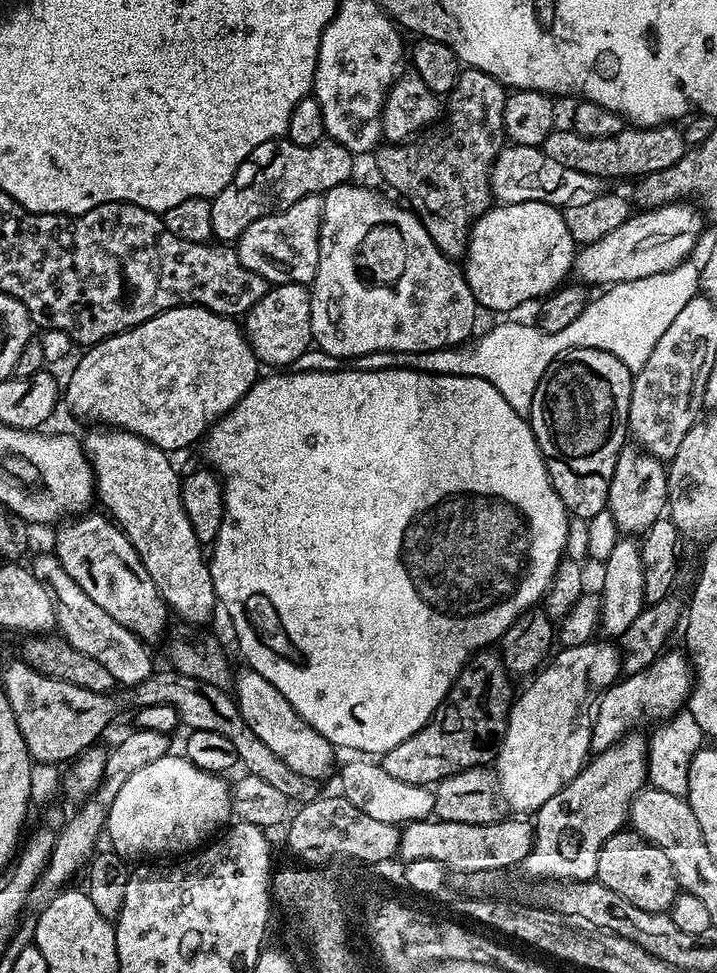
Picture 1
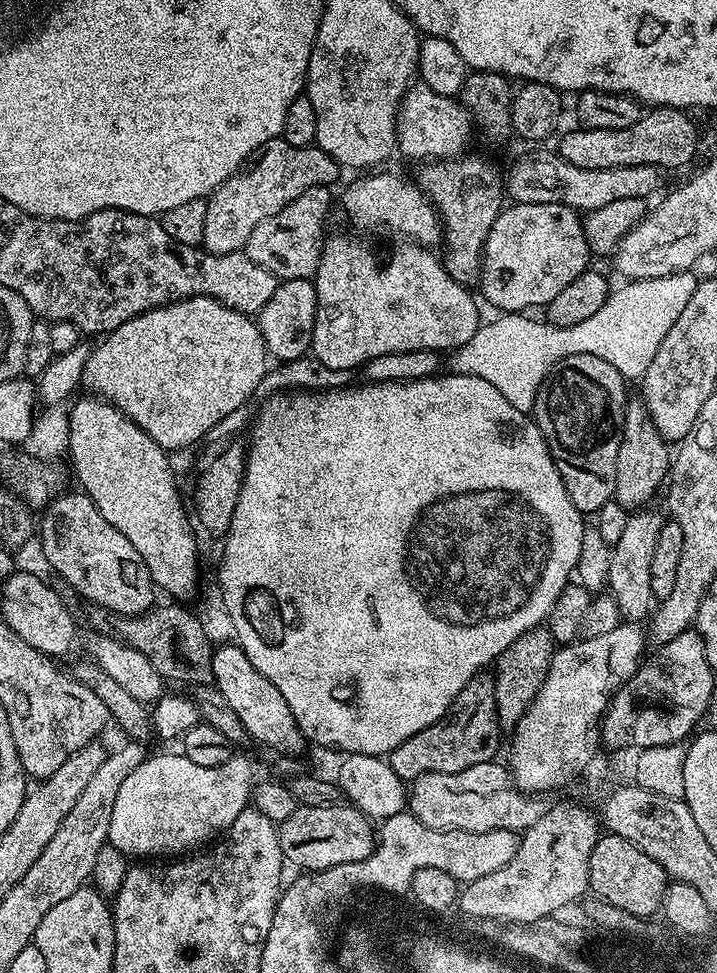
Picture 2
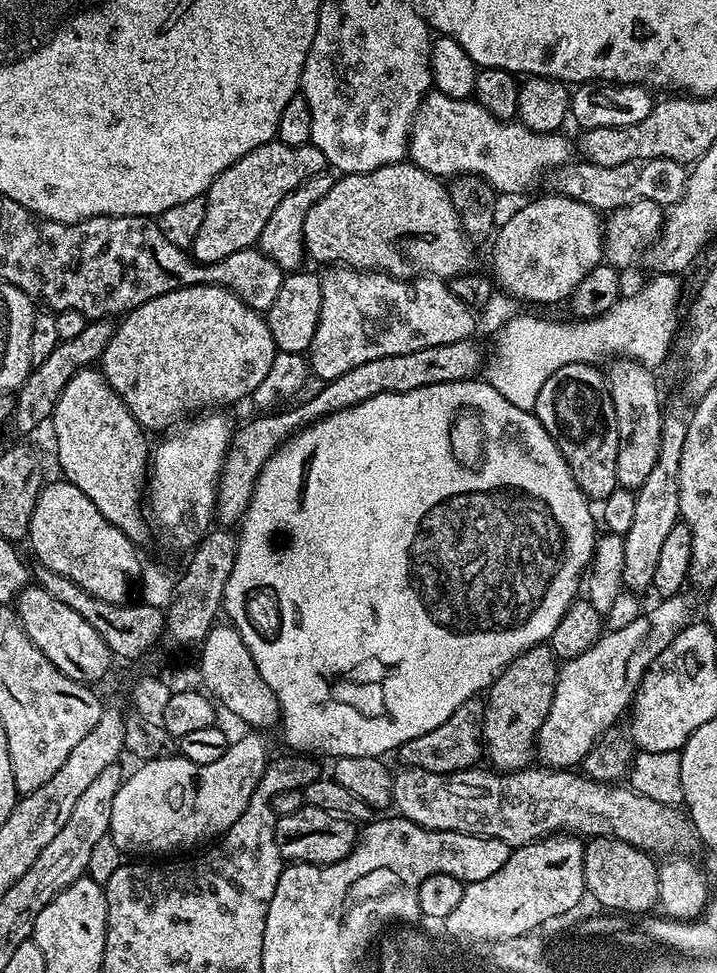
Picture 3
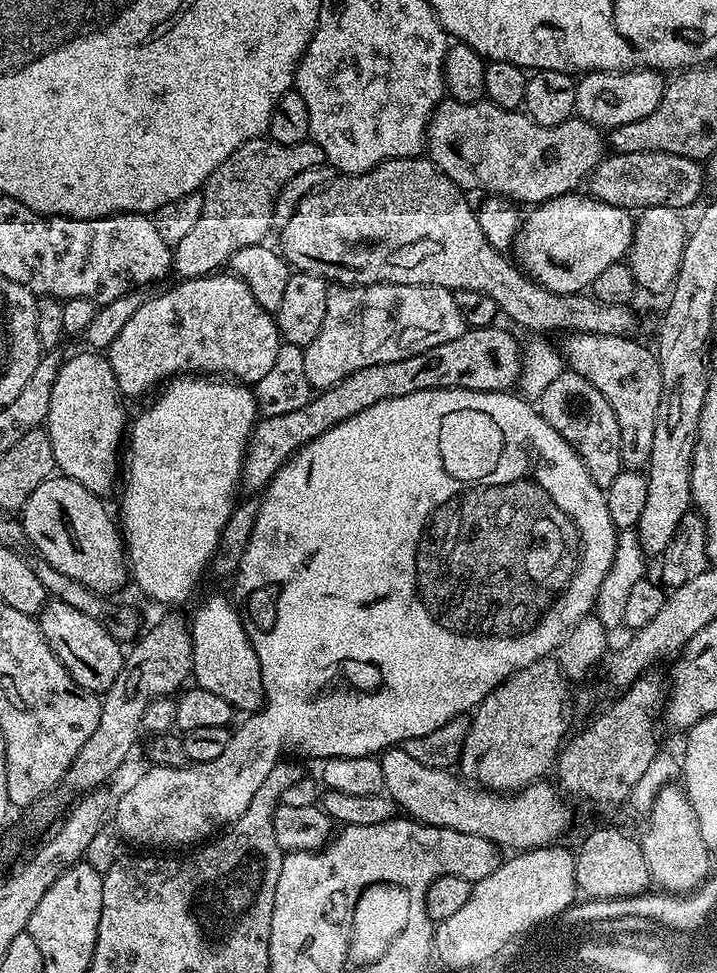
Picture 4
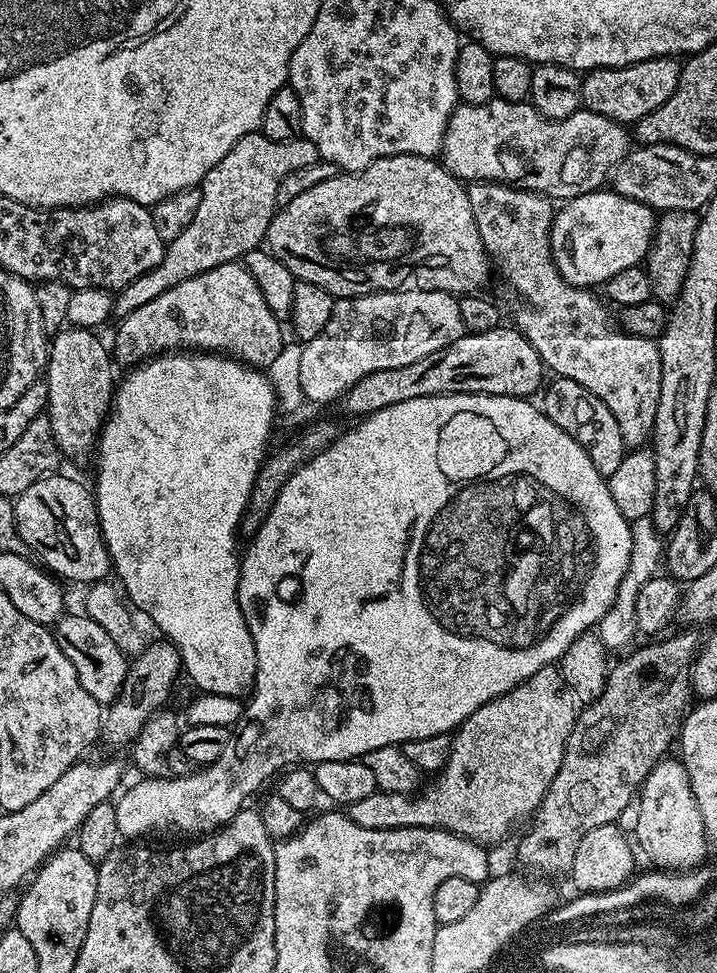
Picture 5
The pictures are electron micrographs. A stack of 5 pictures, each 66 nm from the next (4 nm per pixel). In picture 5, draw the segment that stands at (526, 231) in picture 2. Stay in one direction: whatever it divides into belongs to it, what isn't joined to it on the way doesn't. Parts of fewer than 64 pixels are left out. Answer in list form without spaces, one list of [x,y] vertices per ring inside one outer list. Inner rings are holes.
[[[597,190],[590,194],[582,194],[578,198],[561,203],[552,217],[550,247],[554,253],[556,268],[566,283],[576,288],[595,289],[595,284],[607,285],[614,274],[627,268],[637,267],[647,257],[656,235],[657,213],[642,202],[634,202],[634,198],[626,198],[611,190]]]

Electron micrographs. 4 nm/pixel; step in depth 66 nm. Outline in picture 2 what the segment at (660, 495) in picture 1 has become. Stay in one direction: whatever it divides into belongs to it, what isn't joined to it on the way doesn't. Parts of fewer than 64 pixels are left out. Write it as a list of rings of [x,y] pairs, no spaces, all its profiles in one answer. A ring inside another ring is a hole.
[[[634,398],[629,399],[624,406],[624,425],[622,426],[622,430],[620,431],[620,445],[618,446],[618,462],[616,463],[616,494],[614,499],[622,505],[623,508],[627,508],[629,510],[640,510],[645,506],[651,505],[648,504],[652,499],[656,496],[656,491],[661,491],[662,485],[667,481],[670,475],[670,444],[667,440],[660,436],[658,430],[655,428],[654,422],[648,416],[647,407],[643,402],[639,399],[634,400]]]

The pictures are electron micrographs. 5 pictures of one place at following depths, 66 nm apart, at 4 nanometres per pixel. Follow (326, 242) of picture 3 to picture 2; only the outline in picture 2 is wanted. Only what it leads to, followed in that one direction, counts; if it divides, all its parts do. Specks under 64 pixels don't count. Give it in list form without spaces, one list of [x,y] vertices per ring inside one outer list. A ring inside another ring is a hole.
[[[392,172],[364,174],[344,192],[344,208],[364,228],[389,228],[401,232],[404,238],[411,238],[421,246],[439,245],[442,240],[442,225],[436,215],[436,207],[428,201],[428,196],[419,184]]]

